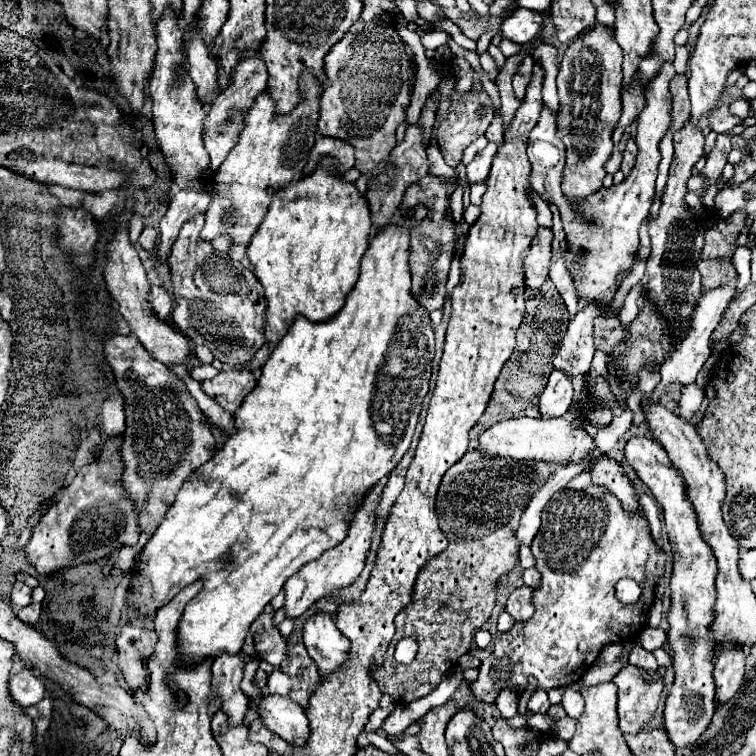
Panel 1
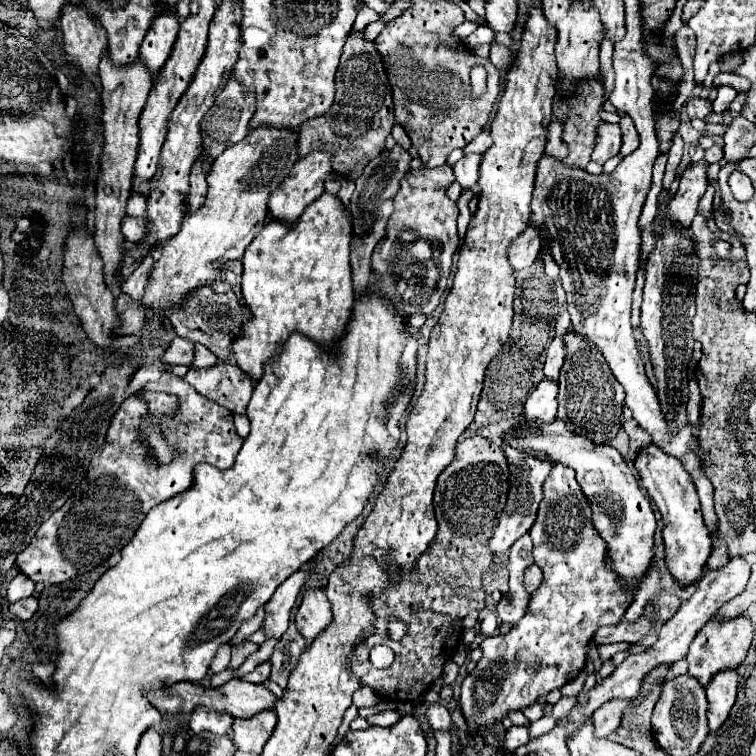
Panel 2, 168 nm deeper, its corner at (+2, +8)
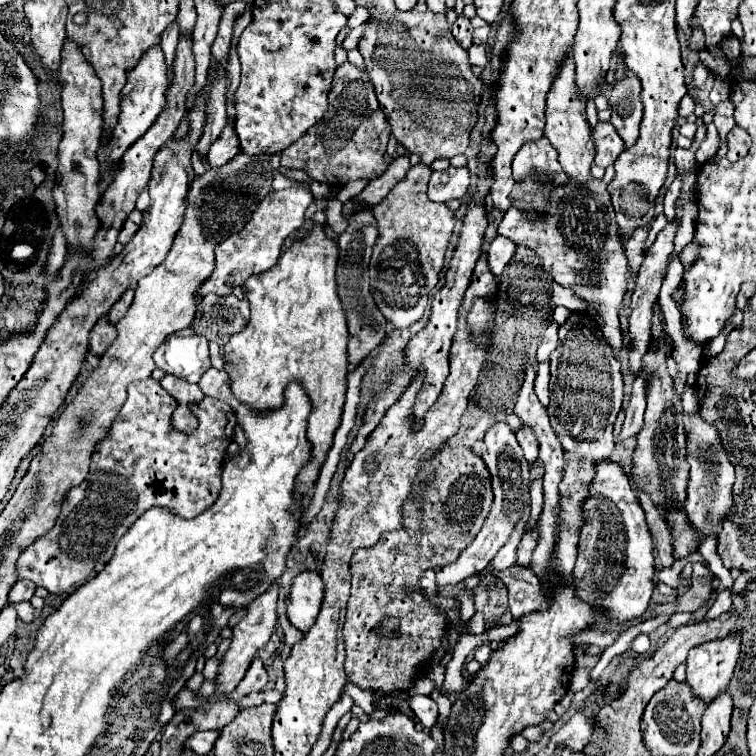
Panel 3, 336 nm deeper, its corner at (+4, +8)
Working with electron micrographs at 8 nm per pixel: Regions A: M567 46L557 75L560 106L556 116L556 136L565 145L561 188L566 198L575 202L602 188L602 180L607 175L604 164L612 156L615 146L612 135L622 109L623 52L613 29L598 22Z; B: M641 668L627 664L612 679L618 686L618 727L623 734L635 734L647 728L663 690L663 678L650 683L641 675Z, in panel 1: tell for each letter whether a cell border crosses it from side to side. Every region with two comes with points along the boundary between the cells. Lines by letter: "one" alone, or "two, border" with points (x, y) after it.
A: one
B: one

